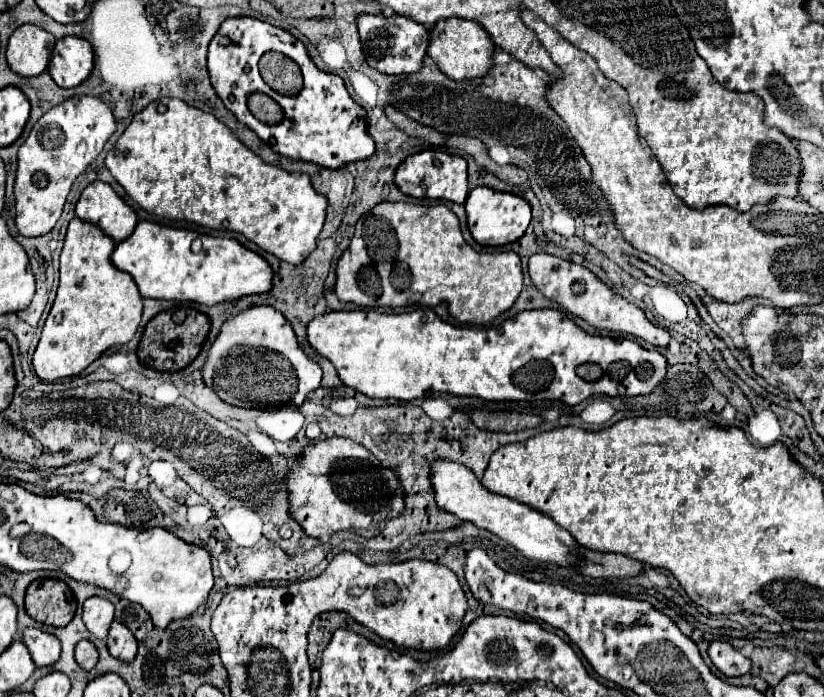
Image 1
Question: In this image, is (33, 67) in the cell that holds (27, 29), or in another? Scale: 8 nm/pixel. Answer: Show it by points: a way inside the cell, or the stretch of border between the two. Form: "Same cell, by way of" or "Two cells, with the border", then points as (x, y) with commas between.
Same cell, by way of (37, 63)

